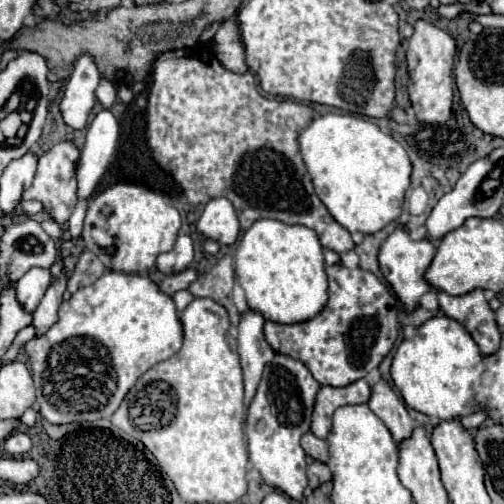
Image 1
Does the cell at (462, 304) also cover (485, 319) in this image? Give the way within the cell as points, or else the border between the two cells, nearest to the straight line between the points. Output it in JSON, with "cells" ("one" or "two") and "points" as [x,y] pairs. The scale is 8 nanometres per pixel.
{"cells":"one","points":[[478,301]]}

